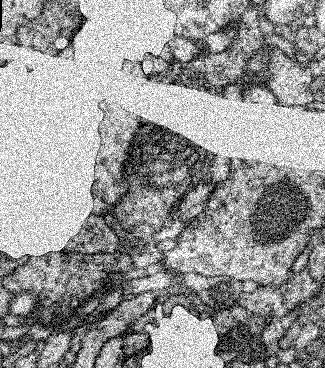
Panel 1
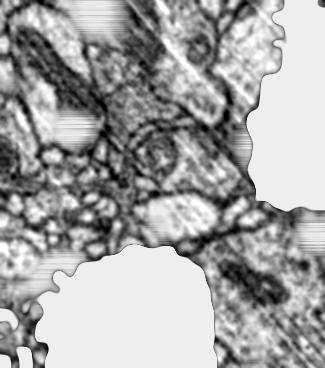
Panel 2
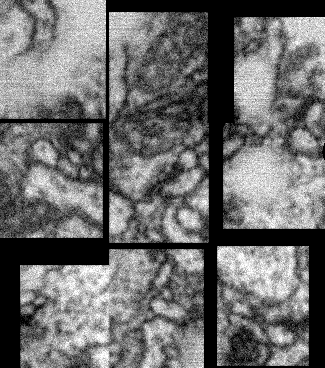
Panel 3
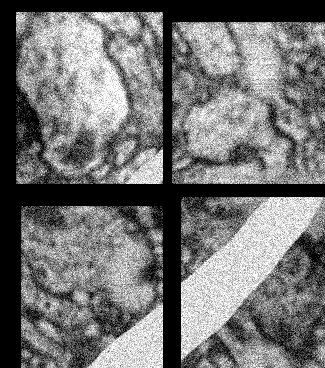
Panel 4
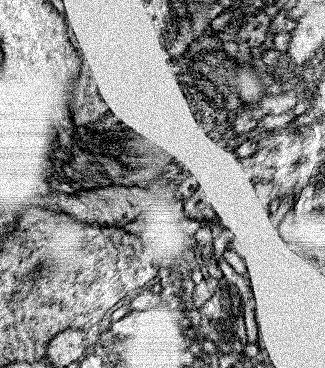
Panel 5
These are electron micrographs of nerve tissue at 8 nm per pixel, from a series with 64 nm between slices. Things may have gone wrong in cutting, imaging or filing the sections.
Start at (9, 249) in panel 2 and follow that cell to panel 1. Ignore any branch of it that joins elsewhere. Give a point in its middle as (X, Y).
(251, 227)

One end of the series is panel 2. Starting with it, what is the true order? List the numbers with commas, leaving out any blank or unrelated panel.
2, 5, 3, 4, 1

